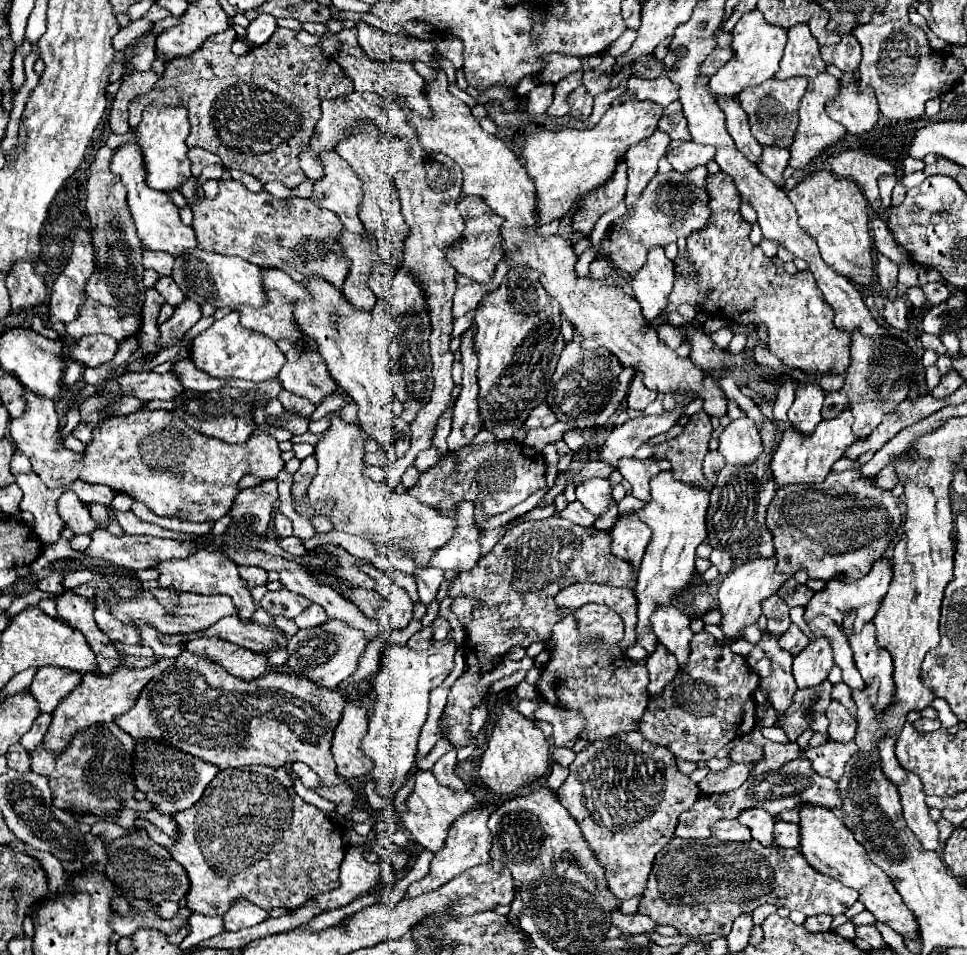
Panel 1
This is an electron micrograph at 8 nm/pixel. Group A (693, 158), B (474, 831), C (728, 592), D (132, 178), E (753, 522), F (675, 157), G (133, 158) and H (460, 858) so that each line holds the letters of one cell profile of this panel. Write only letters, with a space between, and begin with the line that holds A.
A F
B H
C
D G
E

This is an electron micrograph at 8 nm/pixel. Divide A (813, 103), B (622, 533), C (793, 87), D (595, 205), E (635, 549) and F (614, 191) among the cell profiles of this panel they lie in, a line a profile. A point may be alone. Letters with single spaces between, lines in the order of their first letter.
A
B E
C
D F

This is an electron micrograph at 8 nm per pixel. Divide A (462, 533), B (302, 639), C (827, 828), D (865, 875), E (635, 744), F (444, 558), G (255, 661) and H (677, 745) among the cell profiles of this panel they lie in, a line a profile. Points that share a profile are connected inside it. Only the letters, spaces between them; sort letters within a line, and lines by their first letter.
A F
B
C D
E
G
H

